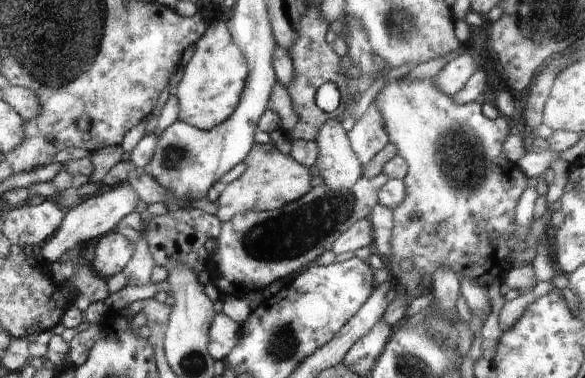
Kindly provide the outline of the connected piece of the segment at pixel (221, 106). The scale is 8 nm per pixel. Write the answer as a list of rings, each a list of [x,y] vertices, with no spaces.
[[[221,19],[209,22],[203,36],[196,42],[193,56],[184,66],[183,78],[178,83],[179,119],[201,130],[219,126],[239,104],[247,77],[245,55],[233,42],[226,22]]]

